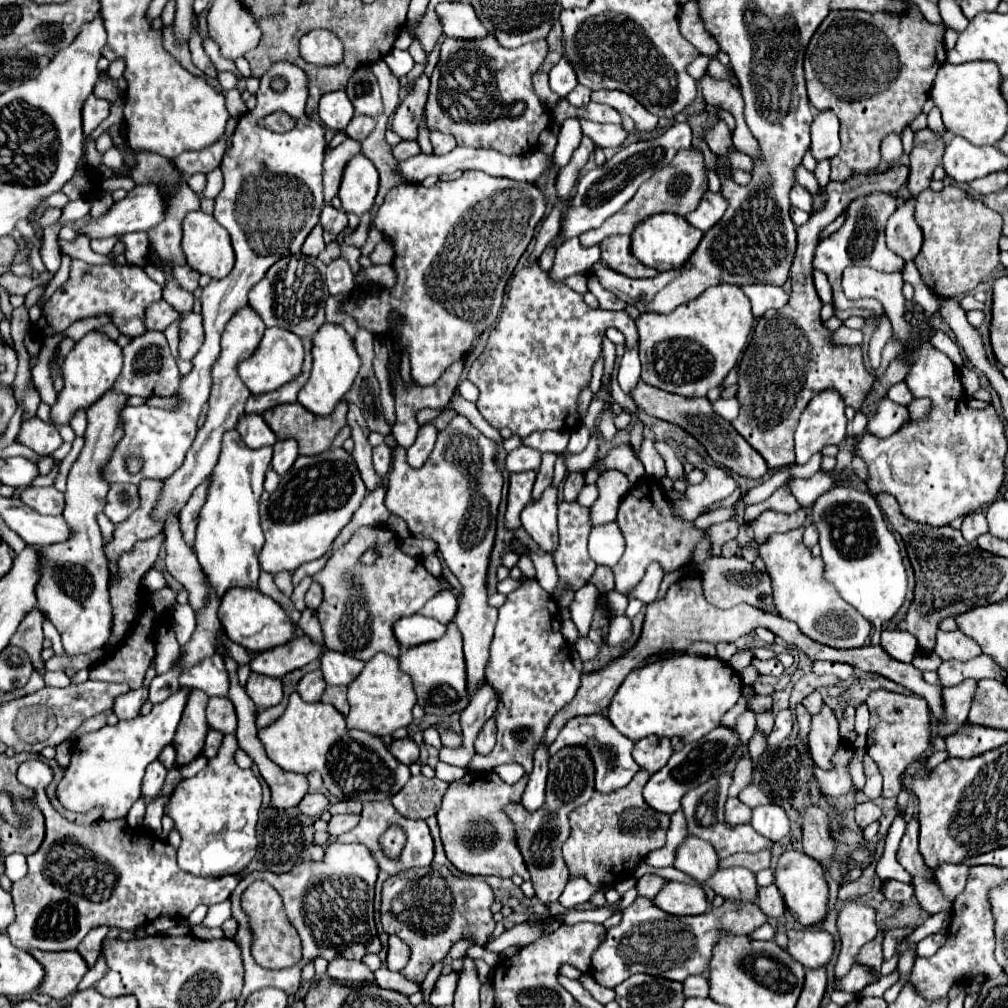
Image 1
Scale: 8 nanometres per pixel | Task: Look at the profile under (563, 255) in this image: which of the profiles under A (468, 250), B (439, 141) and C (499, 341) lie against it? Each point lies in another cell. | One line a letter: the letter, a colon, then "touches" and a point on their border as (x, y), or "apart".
A: apart
B: apart
C: touches (551, 280)

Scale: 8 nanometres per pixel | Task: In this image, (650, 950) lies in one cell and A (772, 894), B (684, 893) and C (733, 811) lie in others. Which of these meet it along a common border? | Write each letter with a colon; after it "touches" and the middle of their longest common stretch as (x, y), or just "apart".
A: touches (761, 909)
B: touches (665, 911)
C: apart

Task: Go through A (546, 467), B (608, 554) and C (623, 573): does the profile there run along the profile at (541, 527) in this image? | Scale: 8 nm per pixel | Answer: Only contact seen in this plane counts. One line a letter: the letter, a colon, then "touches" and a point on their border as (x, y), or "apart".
A: touches (541, 494)
B: apart
C: apart

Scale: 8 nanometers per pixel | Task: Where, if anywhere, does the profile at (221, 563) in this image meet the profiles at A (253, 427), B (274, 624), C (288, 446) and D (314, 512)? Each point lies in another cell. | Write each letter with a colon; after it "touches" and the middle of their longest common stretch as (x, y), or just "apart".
A: touches (247, 445)
B: touches (238, 586)
C: touches (272, 456)
D: touches (262, 534)

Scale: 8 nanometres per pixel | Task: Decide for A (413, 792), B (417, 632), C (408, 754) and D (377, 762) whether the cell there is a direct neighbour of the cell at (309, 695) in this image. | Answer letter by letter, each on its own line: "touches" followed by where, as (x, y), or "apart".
A: apart
B: apart
C: apart
D: touches (305, 700)

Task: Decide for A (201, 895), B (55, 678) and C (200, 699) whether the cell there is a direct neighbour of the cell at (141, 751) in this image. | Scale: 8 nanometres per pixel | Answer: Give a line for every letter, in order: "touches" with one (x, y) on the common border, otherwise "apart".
A: touches (111, 819)
B: apart
C: touches (180, 717)

